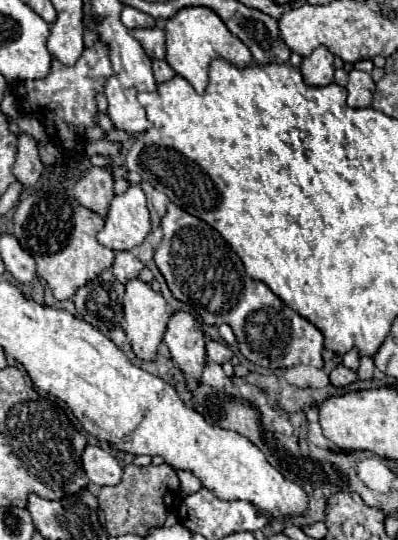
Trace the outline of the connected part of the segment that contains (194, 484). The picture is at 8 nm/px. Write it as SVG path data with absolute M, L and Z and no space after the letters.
M177 471L177 477L179 477L179 481L181 481L181 485L179 485L181 497L191 495L191 493L195 493L195 491L199 491L199 489L203 487L201 481L199 481L191 471Z

